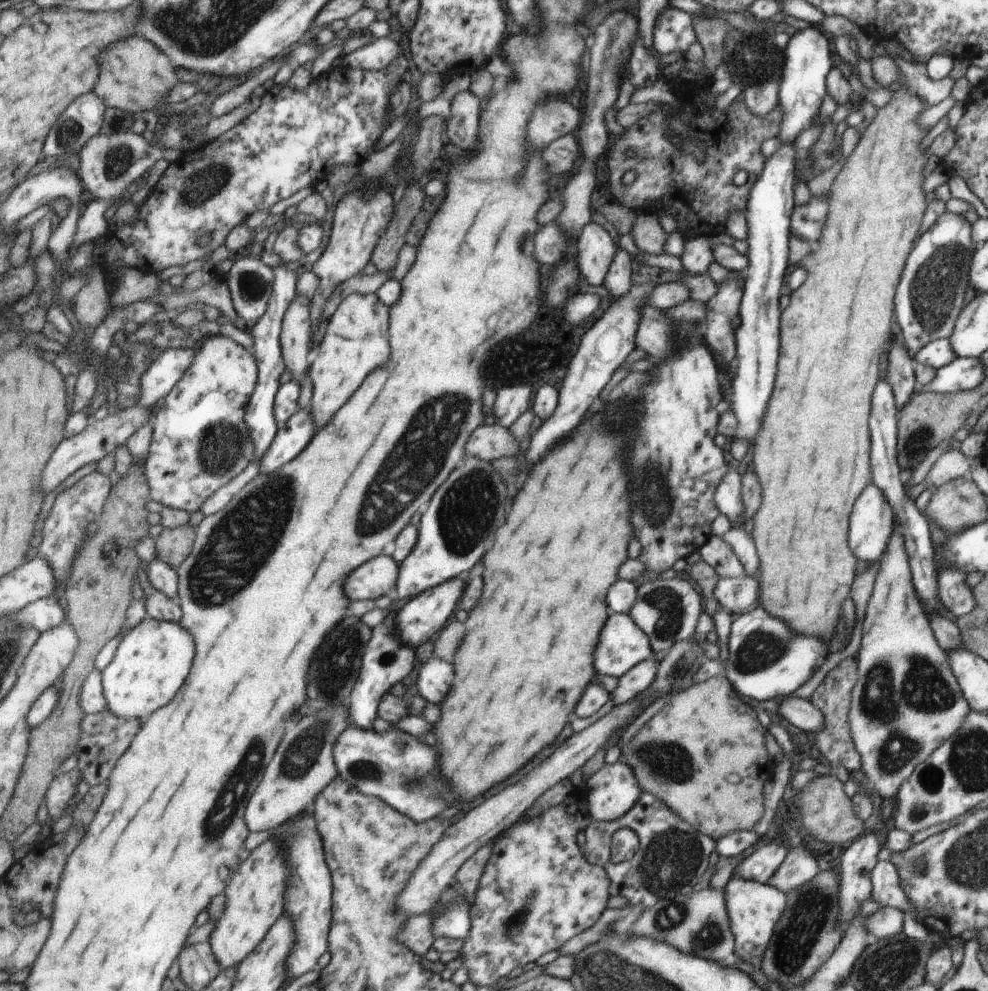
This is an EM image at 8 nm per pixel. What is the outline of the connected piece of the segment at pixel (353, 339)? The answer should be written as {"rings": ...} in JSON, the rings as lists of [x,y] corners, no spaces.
{"rings":[[[375,293],[349,295],[329,318],[324,337],[312,356],[309,377],[314,386],[314,396],[311,410],[319,428],[323,428],[339,408],[349,402],[357,392],[357,386],[373,368],[385,364],[387,354],[387,308]]]}

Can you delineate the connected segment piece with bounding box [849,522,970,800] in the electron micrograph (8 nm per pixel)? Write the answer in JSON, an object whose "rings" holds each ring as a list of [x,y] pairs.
{"rings":[[[895,522],[880,558],[873,591],[861,622],[861,645],[856,656],[858,678],[851,693],[849,728],[854,748],[861,757],[860,772],[881,799],[893,800],[899,794],[901,784],[917,766],[940,748],[945,740],[960,731],[970,709],[950,669],[948,654],[932,633],[931,624],[916,597],[904,536],[897,530]]]}

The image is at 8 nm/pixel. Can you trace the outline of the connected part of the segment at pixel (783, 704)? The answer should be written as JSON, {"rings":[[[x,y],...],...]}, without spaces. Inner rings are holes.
{"rings":[[[787,696],[779,700],[777,710],[789,724],[805,733],[817,733],[824,728],[819,710],[816,710],[808,700]]]}

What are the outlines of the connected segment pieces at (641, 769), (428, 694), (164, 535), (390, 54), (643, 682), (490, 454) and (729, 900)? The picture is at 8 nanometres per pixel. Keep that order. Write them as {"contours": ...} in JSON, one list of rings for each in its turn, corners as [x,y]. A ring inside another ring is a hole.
{"contours":[[[[709,678],[679,691],[679,694],[672,693],[663,708],[645,723],[632,740],[619,748],[619,759],[633,769],[641,792],[659,797],[669,809],[673,808],[673,812],[681,812],[681,816],[685,816],[684,821],[692,828],[713,840],[736,831],[752,830],[753,824],[763,816],[761,788],[771,776],[763,728],[759,726],[753,710],[737,700],[725,678]]],[[[431,657],[422,664],[417,674],[417,691],[427,702],[439,704],[447,696],[451,682],[453,682],[451,664]]],[[[189,524],[177,529],[164,529],[155,538],[158,559],[177,570],[193,553],[196,530],[196,527]]],[[[378,37],[349,53],[343,60],[350,68],[376,71],[387,66],[399,51],[403,52],[395,40]]],[[[650,657],[638,663],[625,675],[622,675],[617,680],[617,686],[610,693],[608,699],[612,702],[612,706],[631,701],[637,694],[646,690],[654,682],[656,666],[655,658]]],[[[499,423],[482,424],[466,441],[465,456],[481,461],[501,457],[516,457],[522,451],[524,441],[518,441],[512,432]]],[[[736,877],[729,878],[722,890],[724,902],[727,906],[728,924],[731,928],[732,936],[735,938],[735,954],[741,956],[745,962],[759,966],[761,954],[764,954],[768,941],[786,904],[783,893],[766,884],[756,881]]]]}

